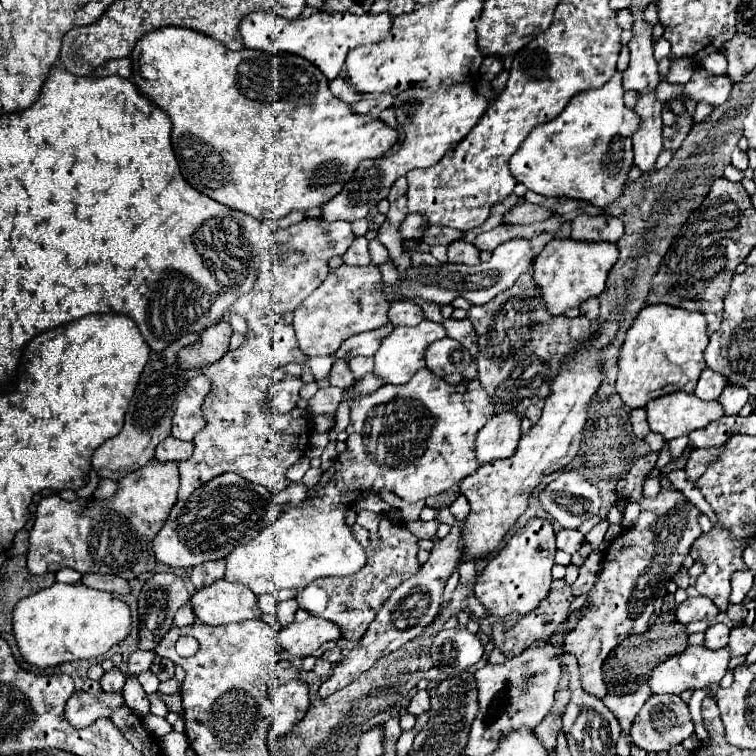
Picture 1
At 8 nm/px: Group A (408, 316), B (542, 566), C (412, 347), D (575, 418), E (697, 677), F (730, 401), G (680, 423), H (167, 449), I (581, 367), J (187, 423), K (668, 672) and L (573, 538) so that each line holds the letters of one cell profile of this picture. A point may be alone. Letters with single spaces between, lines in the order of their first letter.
A
B
C
D I
E K
F
G
H
J
L

